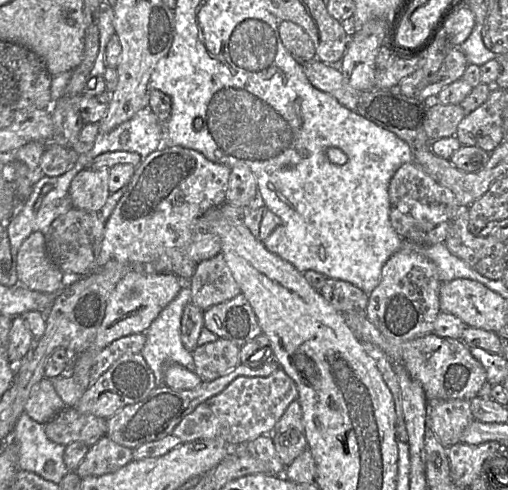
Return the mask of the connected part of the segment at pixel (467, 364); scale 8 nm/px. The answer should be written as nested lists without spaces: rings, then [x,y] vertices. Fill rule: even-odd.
[[[343,313],[346,323],[361,341],[380,348],[392,362],[404,365],[410,376],[423,387],[427,401],[460,399],[470,401],[486,383],[484,367],[460,339],[440,337],[433,333],[403,343],[385,337],[365,313]]]

